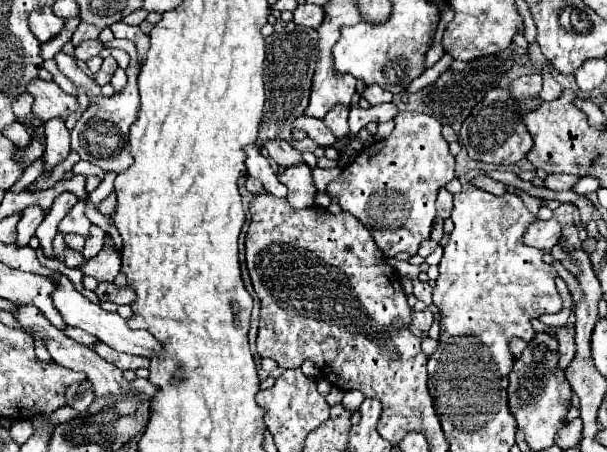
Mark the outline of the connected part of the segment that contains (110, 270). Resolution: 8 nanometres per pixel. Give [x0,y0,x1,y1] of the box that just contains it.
[78,233,121,282]

